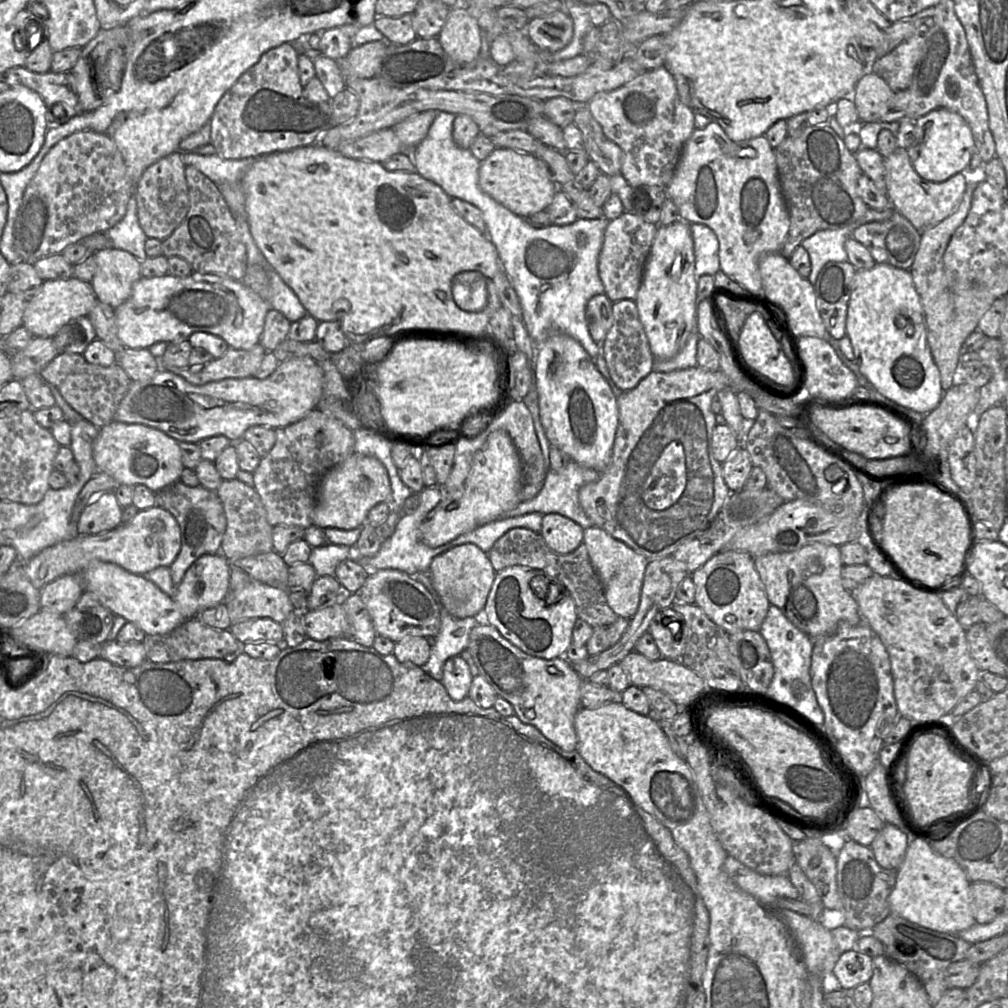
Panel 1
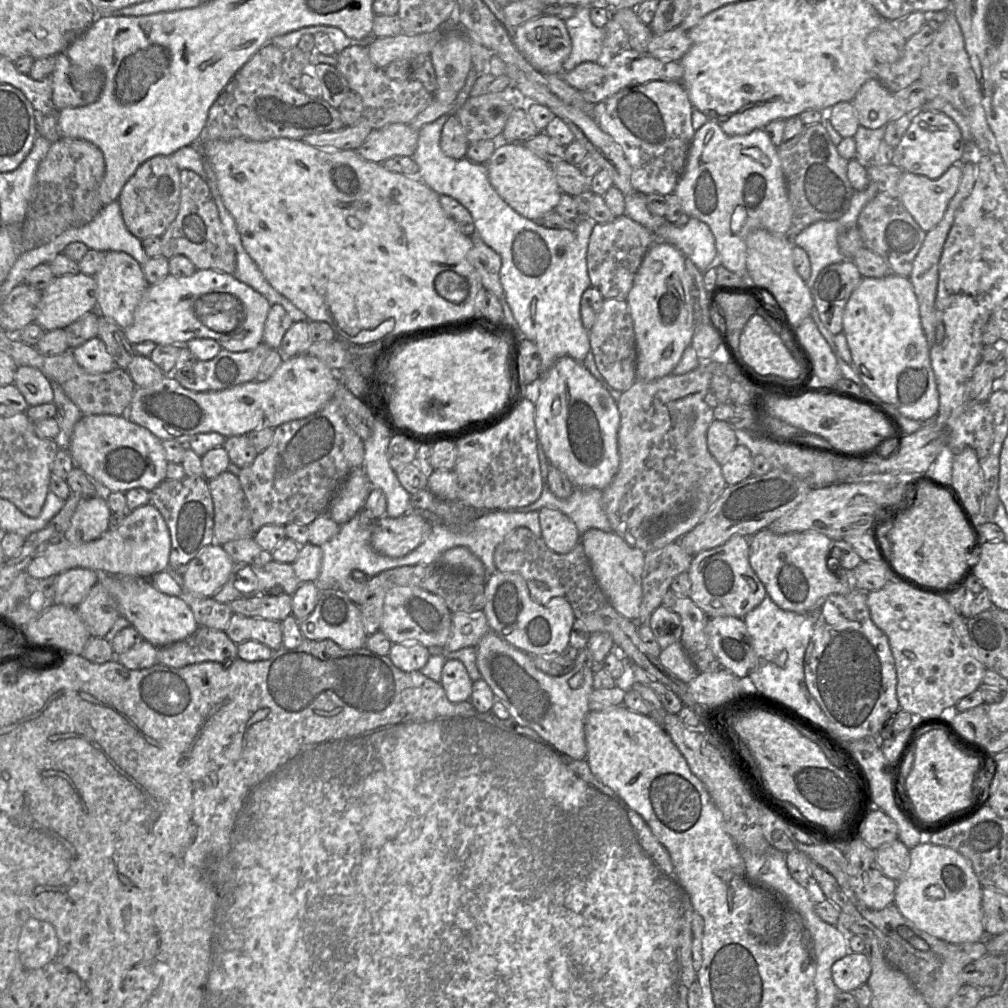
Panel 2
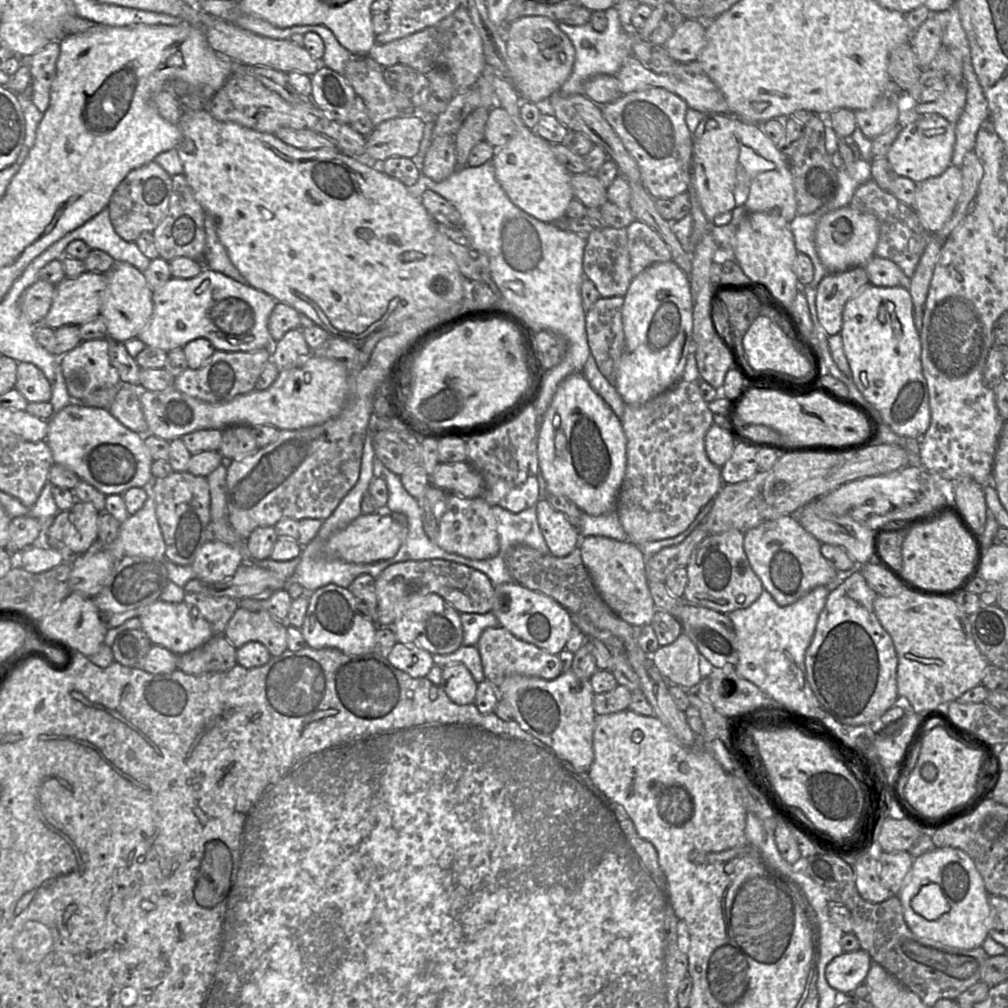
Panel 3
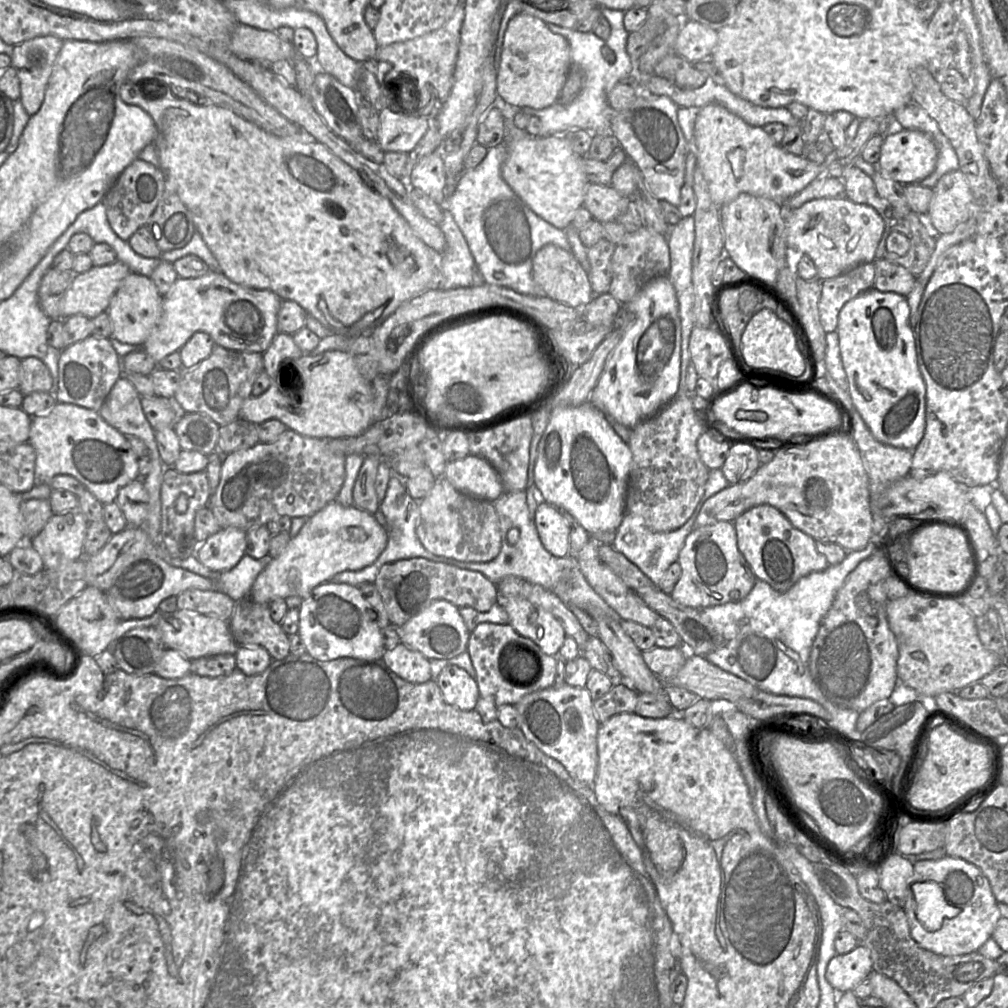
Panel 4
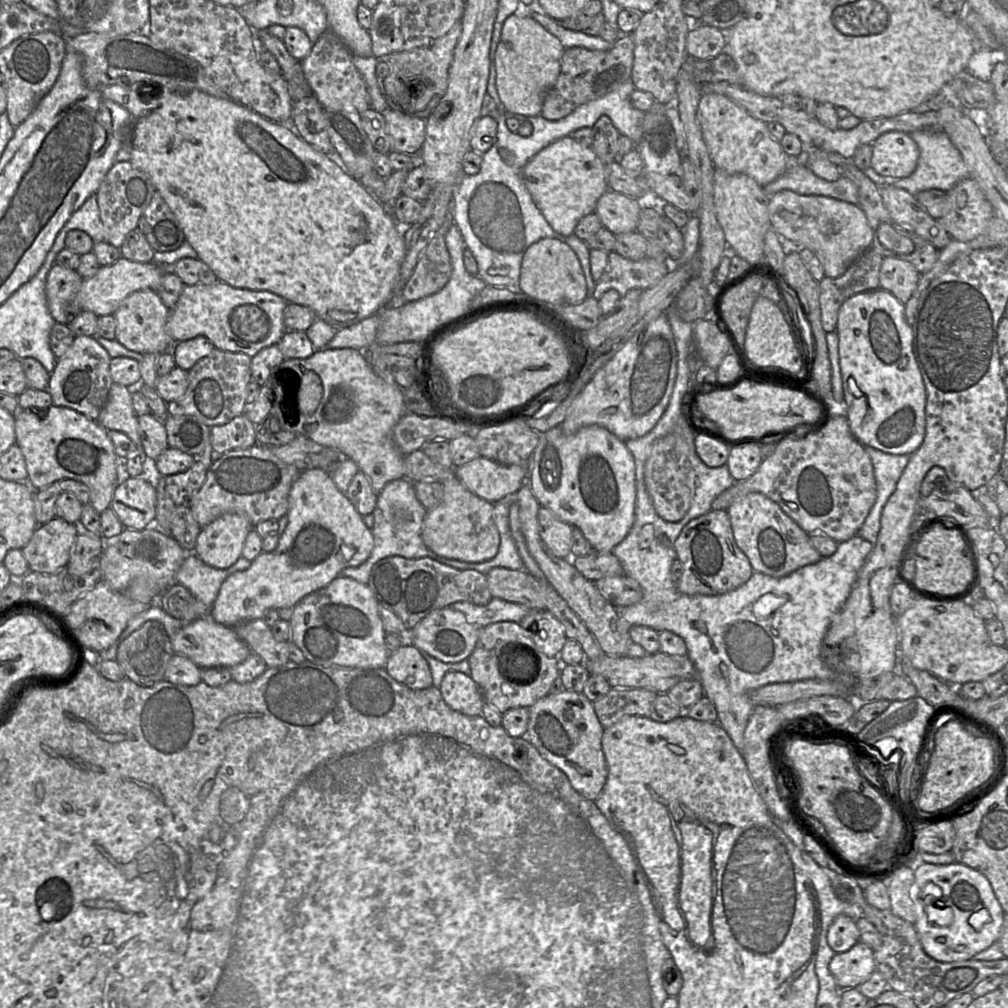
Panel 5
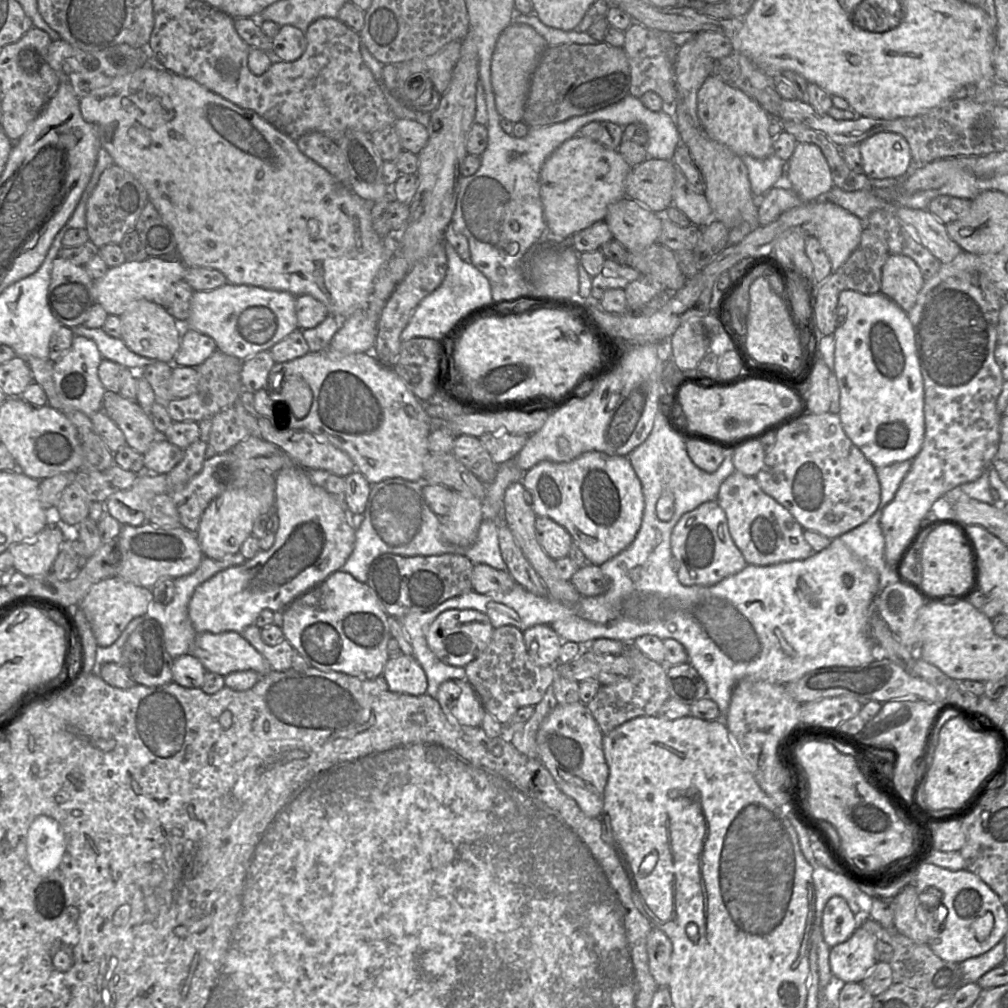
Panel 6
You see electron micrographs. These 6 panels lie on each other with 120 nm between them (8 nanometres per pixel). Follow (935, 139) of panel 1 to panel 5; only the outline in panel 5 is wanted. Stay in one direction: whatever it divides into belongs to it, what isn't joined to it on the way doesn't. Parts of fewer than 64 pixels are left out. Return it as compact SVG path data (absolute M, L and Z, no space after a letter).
M888 131L872 143L871 166L879 175L904 178L916 169L919 148L910 134Z

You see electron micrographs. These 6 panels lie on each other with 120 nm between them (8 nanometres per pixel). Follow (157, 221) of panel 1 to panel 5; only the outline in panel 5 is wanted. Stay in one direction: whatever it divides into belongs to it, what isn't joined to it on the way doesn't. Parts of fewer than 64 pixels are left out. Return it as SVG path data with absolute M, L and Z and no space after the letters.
M121 160L112 166L96 192L100 219L109 244L118 249L122 246L127 234L137 229L138 221L144 210L151 202L155 193L156 188L149 176L146 173L134 168L129 161Z

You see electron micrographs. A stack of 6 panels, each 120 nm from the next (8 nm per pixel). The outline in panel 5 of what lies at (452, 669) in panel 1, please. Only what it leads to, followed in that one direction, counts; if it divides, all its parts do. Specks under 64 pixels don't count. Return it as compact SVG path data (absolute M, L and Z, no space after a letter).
M449 671L444 675L439 690L451 709L468 716L482 715L484 698L471 676Z

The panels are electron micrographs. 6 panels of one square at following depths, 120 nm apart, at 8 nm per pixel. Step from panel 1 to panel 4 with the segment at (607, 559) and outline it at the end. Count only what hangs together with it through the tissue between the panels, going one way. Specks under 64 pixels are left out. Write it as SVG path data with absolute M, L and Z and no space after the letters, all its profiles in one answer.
M591 537L576 558L588 584L622 620L651 628L660 615L601 562L598 555L599 545L601 544Z

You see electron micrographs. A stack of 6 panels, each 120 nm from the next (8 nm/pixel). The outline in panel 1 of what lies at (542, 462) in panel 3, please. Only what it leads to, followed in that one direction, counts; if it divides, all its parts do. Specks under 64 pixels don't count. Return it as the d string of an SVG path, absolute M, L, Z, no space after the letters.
M555 334L537 345L534 388L538 394L539 414L550 445L565 452L571 461L601 473L609 464L618 427L617 397L598 371L594 359L582 345L566 334Z

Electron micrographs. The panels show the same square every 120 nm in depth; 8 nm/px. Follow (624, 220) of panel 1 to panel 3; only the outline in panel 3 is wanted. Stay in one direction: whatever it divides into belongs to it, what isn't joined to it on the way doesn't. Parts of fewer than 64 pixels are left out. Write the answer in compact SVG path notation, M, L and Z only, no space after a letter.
M594 228L588 236L584 249L583 270L587 279L593 282L600 297L621 296L624 298L633 276L630 271L627 228Z

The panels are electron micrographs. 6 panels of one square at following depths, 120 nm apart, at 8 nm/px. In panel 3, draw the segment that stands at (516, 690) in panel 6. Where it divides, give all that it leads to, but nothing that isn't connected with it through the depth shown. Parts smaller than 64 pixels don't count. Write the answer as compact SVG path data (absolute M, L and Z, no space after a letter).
M488 627L480 636L476 645L479 650L485 680L498 687L502 680L510 675L538 677L554 680L562 674L562 662L559 655L552 655L537 646L515 637L504 627Z

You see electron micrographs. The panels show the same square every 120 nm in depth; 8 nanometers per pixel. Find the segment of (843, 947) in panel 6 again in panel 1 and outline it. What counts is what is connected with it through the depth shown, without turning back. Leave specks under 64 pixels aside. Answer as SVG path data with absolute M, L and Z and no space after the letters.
M852 949L839 955L832 970L834 982L844 991L852 991L856 986L869 982L872 974L872 957Z

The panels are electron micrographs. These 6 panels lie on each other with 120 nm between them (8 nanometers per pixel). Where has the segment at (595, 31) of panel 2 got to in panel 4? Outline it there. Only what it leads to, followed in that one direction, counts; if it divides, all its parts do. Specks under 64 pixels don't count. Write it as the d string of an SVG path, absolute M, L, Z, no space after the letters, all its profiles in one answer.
M600 7L602 15L609 22L611 31L606 40L597 37L593 31L580 32L552 23L547 27L555 34L563 36L569 43L572 64L579 66L584 73L584 86L579 95L568 105L555 102L551 106L536 110L529 107L516 107L517 113L523 112L541 120L542 128L537 136L564 135L571 130L583 129L592 134L612 135L611 119L615 112L608 103L609 91L619 82L631 79L634 65L626 51L629 32L623 23L624 11Z

